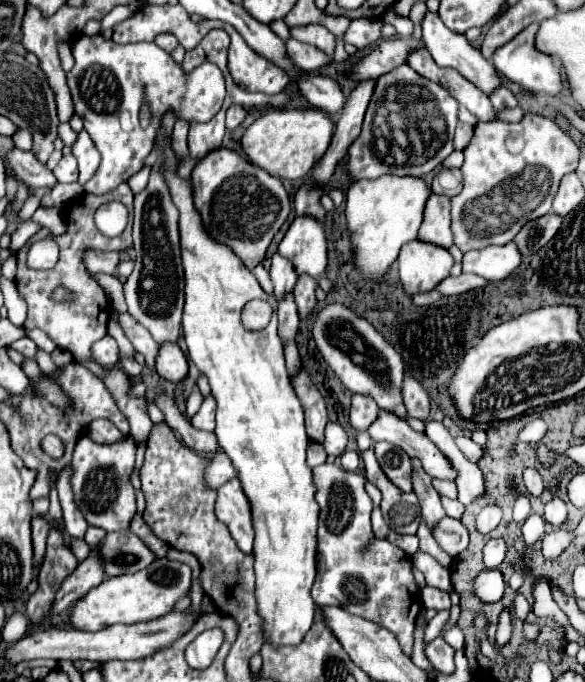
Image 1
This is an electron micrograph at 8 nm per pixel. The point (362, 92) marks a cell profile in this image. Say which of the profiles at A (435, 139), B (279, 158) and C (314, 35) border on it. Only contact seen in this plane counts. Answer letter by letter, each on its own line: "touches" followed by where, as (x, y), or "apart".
A: touches (363, 118)
B: touches (325, 150)
C: apart

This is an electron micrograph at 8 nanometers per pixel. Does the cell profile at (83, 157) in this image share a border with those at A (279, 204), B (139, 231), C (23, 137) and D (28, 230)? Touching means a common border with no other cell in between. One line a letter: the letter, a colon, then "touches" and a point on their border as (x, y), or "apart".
A: apart
B: apart
C: apart
D: apart

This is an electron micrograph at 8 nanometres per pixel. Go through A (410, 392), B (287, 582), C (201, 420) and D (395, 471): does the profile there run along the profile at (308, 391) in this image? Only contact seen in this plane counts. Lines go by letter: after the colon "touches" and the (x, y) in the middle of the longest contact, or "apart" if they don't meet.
A: apart
B: touches (302, 409)
C: apart
D: apart

